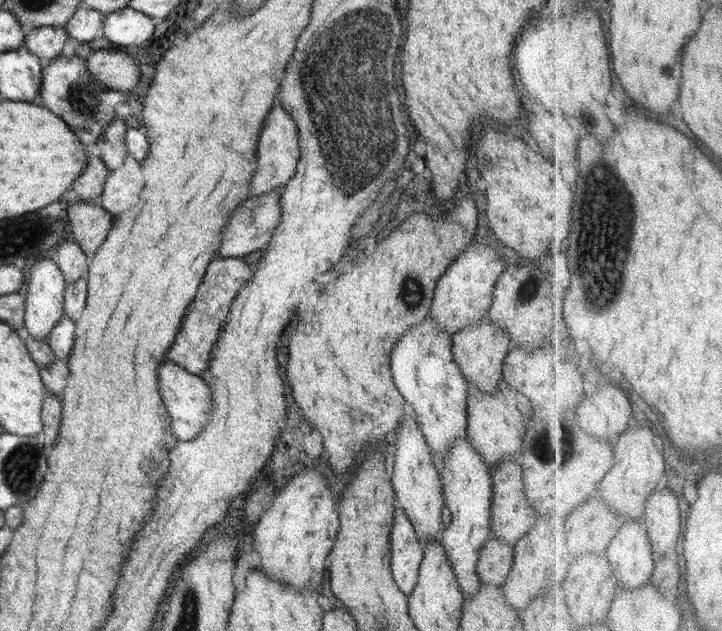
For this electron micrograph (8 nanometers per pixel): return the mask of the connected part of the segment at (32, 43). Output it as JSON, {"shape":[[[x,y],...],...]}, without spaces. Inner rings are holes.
{"shape":[[[40,26],[26,31],[24,47],[38,58],[56,58],[62,52],[68,38],[68,32],[64,28]]]}

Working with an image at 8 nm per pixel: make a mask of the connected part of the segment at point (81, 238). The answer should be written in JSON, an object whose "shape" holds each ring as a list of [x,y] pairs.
{"shape":[[[79,199],[68,206],[67,216],[72,228],[71,238],[89,258],[92,257],[102,246],[115,216],[92,202]]]}

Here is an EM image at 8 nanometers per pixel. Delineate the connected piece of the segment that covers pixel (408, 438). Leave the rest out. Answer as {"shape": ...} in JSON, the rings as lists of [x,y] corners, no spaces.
{"shape":[[[409,415],[402,421],[398,430],[388,433],[387,441],[394,440],[394,448],[397,448],[397,454],[394,454],[395,464],[393,468],[393,473],[391,474],[392,488],[394,489],[395,500],[397,505],[404,509],[406,515],[414,529],[416,529],[416,535],[418,535],[418,541],[422,546],[426,546],[428,539],[434,537],[440,529],[442,529],[442,507],[445,505],[442,499],[442,483],[441,476],[437,469],[437,461],[434,456],[432,456],[432,451],[430,451],[430,445],[426,443],[426,437],[422,436],[422,431],[420,431],[420,423]]]}

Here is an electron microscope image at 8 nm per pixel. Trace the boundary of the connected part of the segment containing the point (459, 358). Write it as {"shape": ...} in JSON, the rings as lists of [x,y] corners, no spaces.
{"shape":[[[486,317],[478,325],[470,325],[460,329],[452,337],[452,355],[467,383],[480,389],[483,393],[496,393],[500,379],[503,378],[503,366],[506,355],[512,348],[511,338],[504,328],[492,323]]]}

